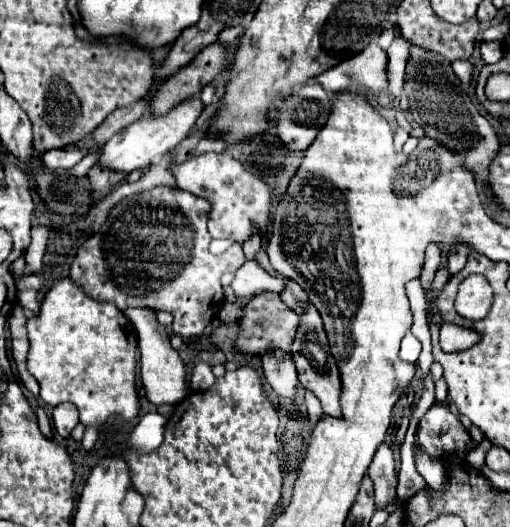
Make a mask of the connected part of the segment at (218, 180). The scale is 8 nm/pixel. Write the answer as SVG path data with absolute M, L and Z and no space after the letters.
M226 151L204 153L172 169L180 189L196 197L202 197L212 205L212 211L208 217L208 231L212 239L232 239L244 245L254 235L258 235L260 239L268 237L268 231L272 227L272 219L270 219L272 191L260 177L246 171L246 167L238 159L234 159L230 153Z

